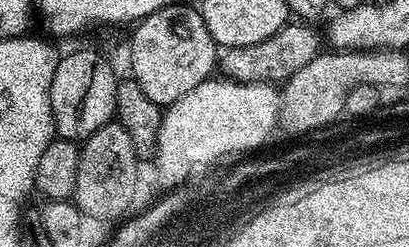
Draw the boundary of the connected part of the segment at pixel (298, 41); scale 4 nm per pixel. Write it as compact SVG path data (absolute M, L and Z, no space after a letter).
M289 22L270 38L254 42L254 46L225 48L218 56L219 71L231 80L242 80L247 84L254 81L286 82L322 51L320 36L312 28L315 27L308 22Z

